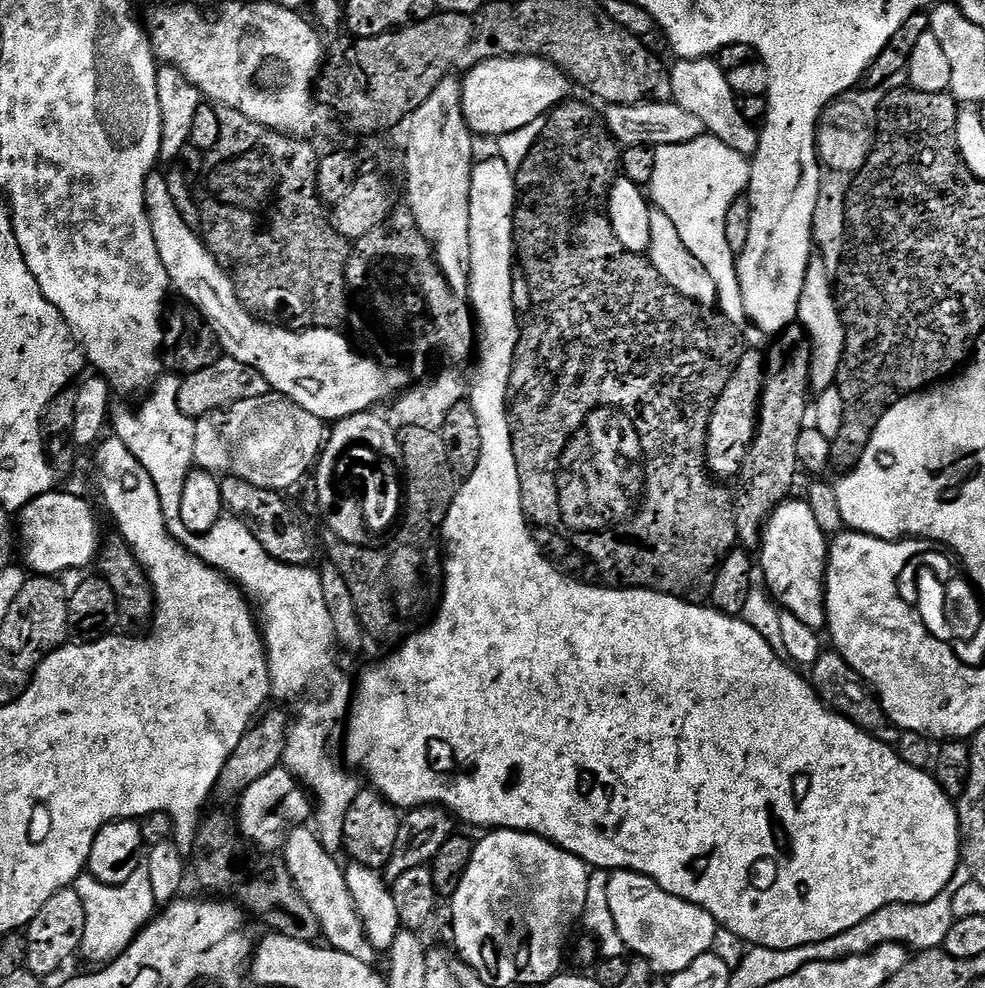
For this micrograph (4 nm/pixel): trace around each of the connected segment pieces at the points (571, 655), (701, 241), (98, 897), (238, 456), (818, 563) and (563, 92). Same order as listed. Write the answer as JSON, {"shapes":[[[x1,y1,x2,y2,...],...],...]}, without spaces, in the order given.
{"shapes":[[[484,276,481,280,473,279,470,284,471,307,474,309,475,319,478,321,479,331,484,336,484,349,481,350,480,366,476,370,476,378,470,382,470,403,474,410,474,415,478,418,481,427,482,448,480,461,472,472,467,473,468,480,459,485,454,502,448,511,448,517,442,529,442,540,446,545,446,559,444,560,444,575,442,577,442,599,438,605,438,611,431,617,429,628,424,628,421,632,413,631,411,635,403,641,404,644,389,660,384,660,381,664,376,664,373,668,368,668,360,676,360,685,357,683,354,688,354,695,346,717,346,729,348,733,344,736,344,752,348,755,347,763,361,764,364,772,369,776,371,787,381,792,391,804,396,805,401,810,409,808,420,808,424,804,438,804,441,808,447,808,453,816,464,820,468,824,477,824,483,830,511,830,514,832,531,832,533,836,541,836,543,840,549,840,552,844,558,844,565,848,570,854,574,854,579,860,596,870,623,870,626,872,637,872,643,876,648,876,662,890,706,910,716,919,717,925,728,932,733,932,740,940,745,940,745,945,758,948,773,948,774,950,786,950,787,948,801,948,807,944,817,944,823,940,834,938,870,918,878,910,882,910,891,904,921,904,930,902,930,898,938,898,942,890,950,886,948,880,948,868,960,868,962,864,962,845,960,842,960,813,953,797,947,796,942,790,942,786,936,781,935,775,931,771,923,772,920,768,915,768,908,760,903,760,896,753,897,749,891,744,884,744,878,738,862,731,857,724,850,722,845,716,839,716,832,711,812,687,807,679,799,676,797,669,793,667,787,659,782,658,781,653,775,652,762,634,754,630,742,618,728,616,725,612,718,612,711,606,701,606,696,602,679,600,673,596,667,596,661,592,651,592,649,588,621,588,619,586,603,586,595,588,592,584,580,584,579,579,573,578,555,568,554,565,544,555,541,545,532,537,532,532,528,529,530,523,526,515,526,500,520,491,520,479,518,478,518,466,514,458,514,446,512,445,512,417,510,415,510,374,512,373,512,363,514,354,518,346,520,328,512,319,518,315,518,305,512,299,512,277,504,276]],[[706,134,692,142,656,148,654,175,648,185,655,207,674,222,686,250,714,278,719,311,733,322,744,316,744,299,736,266,738,256,730,250,726,237,726,215,734,201,747,191,751,173,749,157]],[[147,866,133,867,130,878,126,878,126,882,121,884,103,884,98,882,98,878,81,874,74,887,86,910,82,956,85,956,92,966,103,966,117,960,158,912]],[[279,394,246,398,230,405,226,411,201,416,195,423,197,467,218,476,237,476,254,486,281,494,313,471,326,439,325,421]],[[789,498,779,504,764,525,762,543,758,549,758,568,764,571,763,587,771,593,781,609,806,622,806,626,820,630,828,623,824,590,830,540,822,526,818,526,807,499,796,499]],[[503,56,493,60,483,60,478,66,467,69,462,83,462,110,468,123,468,128,477,137,492,136,499,138,511,131,520,130,534,122,536,118,546,116,553,108,563,104,573,95,573,81,567,72,562,71,557,64,543,56]]]}

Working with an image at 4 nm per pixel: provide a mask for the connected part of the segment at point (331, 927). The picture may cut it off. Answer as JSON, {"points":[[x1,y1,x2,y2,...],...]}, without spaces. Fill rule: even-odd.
{"points":[[293,827,284,838,282,859,290,870,294,886,306,898,306,906,314,910,314,918,318,918,320,931,327,947,336,948,342,954,351,954,362,962,375,965,378,953,368,941,362,918,354,906,354,898,350,894,350,886,346,884,344,868,336,861,337,857,326,851,319,835,311,827]]}

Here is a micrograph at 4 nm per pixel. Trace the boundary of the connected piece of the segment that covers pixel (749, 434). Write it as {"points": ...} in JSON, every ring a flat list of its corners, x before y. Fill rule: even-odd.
{"points":[[745,350,734,374,730,374,730,382,726,382,726,390,718,398,708,423,708,451,706,463,709,473,717,481,728,482,728,479,739,477,742,462,756,437,756,421,760,419,760,395,764,389,764,370,766,356,762,352]]}

